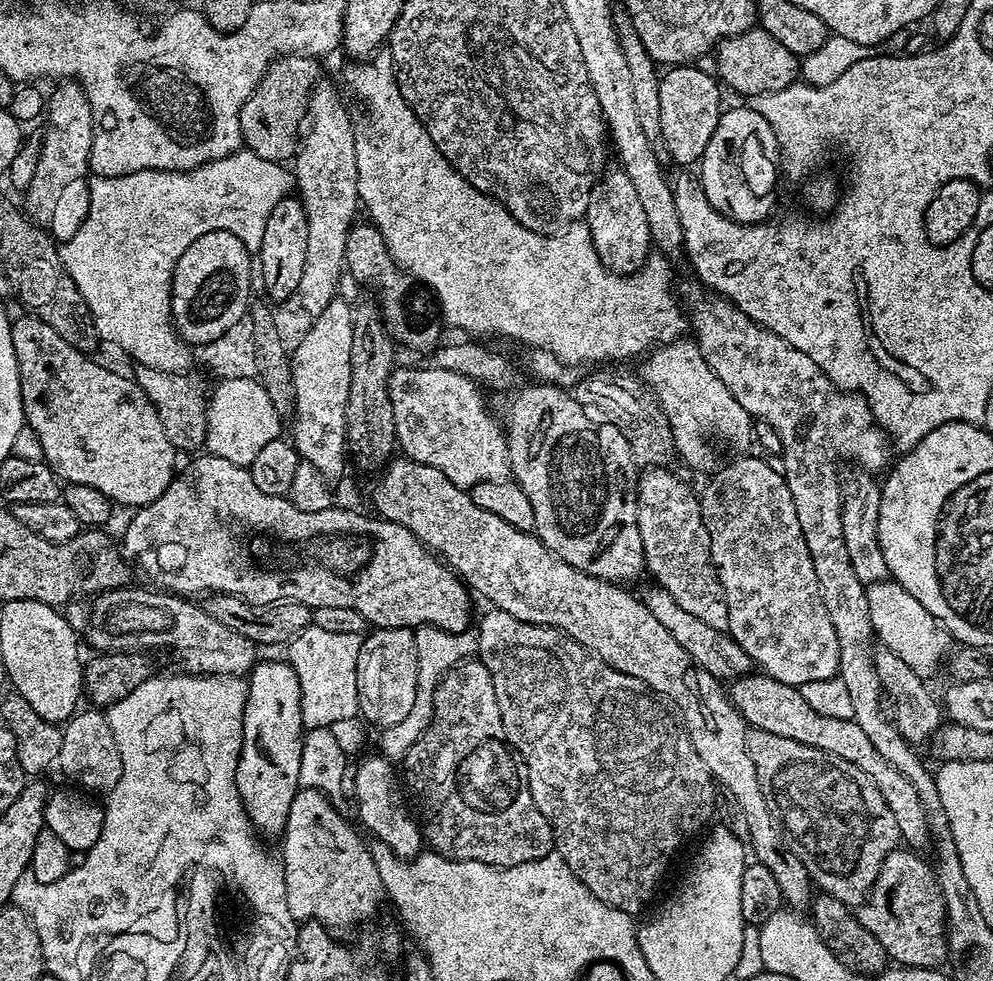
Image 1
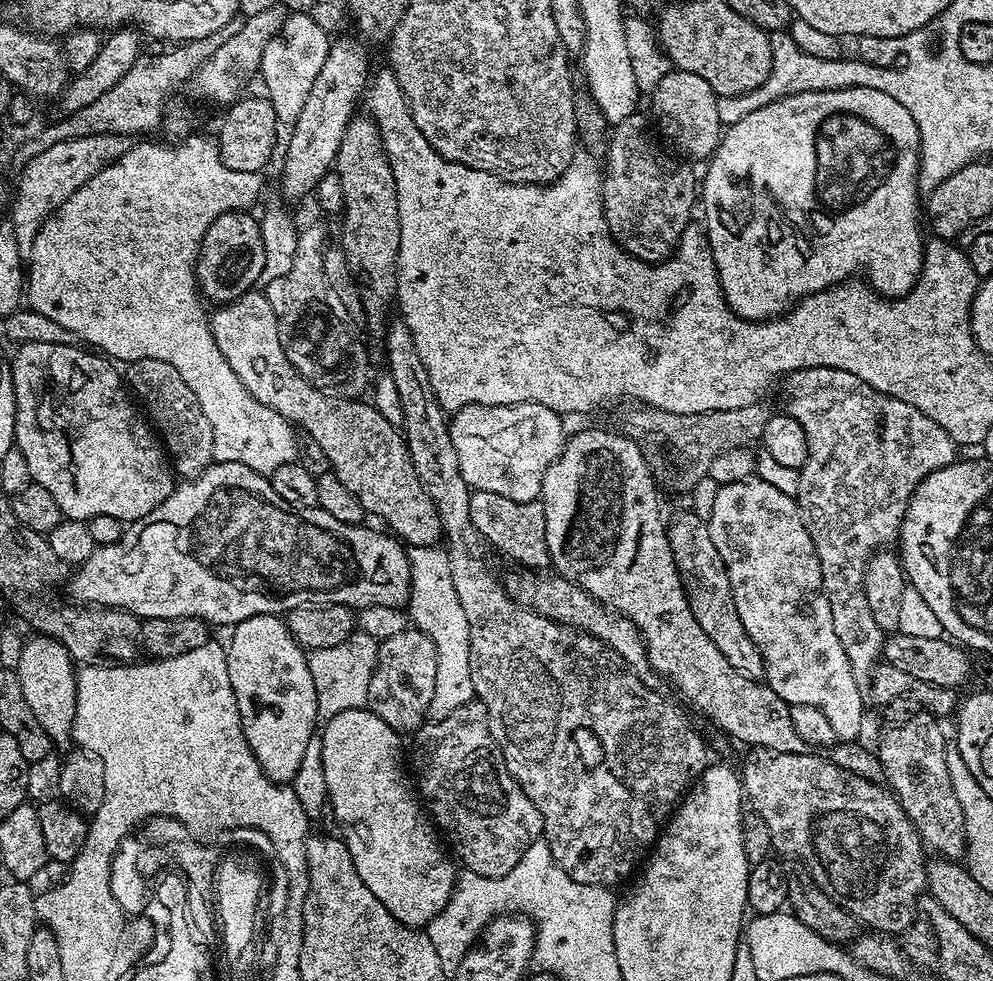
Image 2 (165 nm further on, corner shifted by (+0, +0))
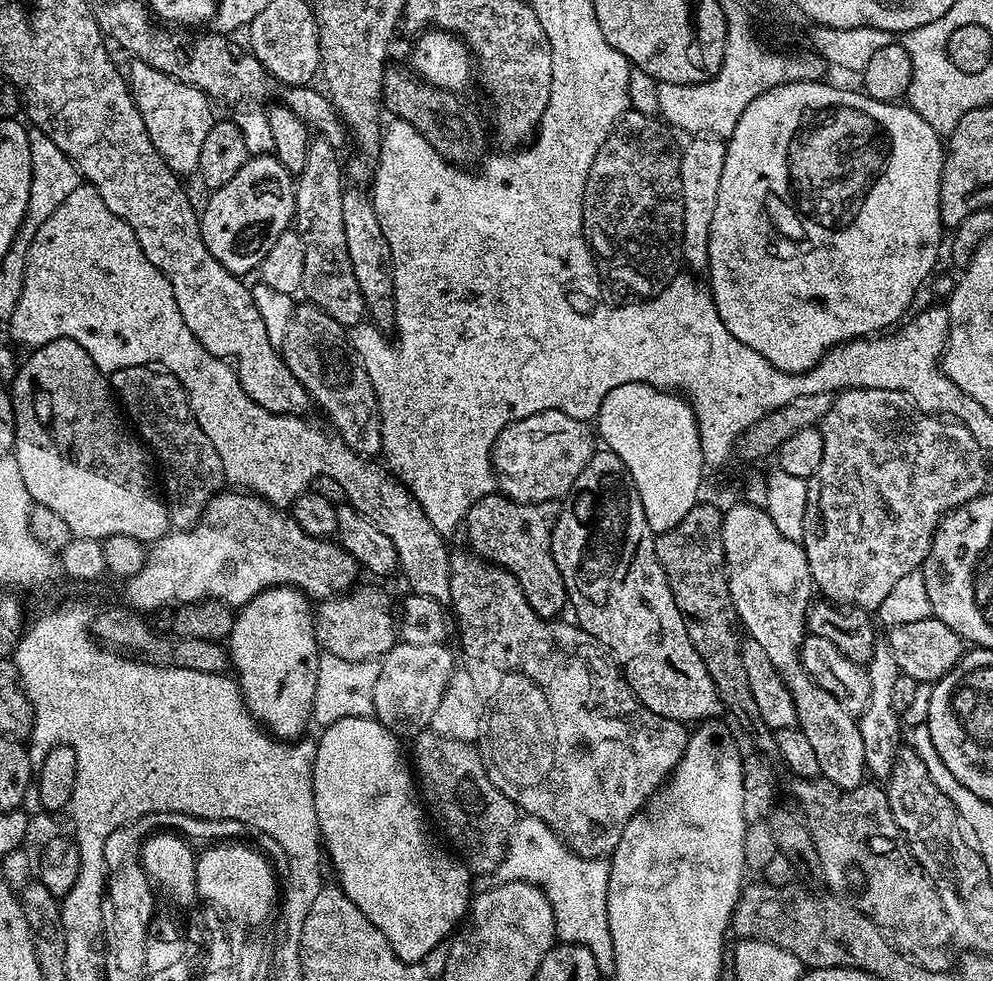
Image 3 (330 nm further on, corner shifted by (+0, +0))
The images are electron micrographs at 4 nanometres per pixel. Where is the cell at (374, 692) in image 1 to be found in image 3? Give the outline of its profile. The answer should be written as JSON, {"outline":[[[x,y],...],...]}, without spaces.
{"outline":[[[398,642],[379,661],[381,670],[374,685],[373,713],[375,719],[386,726],[397,738],[415,738],[431,725],[434,714],[438,710],[438,702],[442,702],[444,691],[452,681],[452,652],[444,644],[410,645]]]}

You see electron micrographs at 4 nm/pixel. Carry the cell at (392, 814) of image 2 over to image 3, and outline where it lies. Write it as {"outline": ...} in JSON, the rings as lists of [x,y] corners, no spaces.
{"outline":[[[371,715],[342,716],[333,719],[329,724],[332,725],[321,734],[320,740],[315,741],[316,758],[312,763],[312,789],[314,790],[314,810],[318,814],[320,839],[326,849],[327,859],[328,856],[332,859],[332,868],[336,871],[335,883],[344,891],[346,898],[350,898],[350,902],[354,902],[354,906],[358,906],[358,910],[362,910],[362,914],[366,914],[366,918],[370,918],[370,922],[374,922],[374,926],[378,926],[378,930],[382,930],[382,934],[386,934],[386,942],[390,942],[394,954],[402,963],[421,963],[426,958],[426,954],[430,954],[430,950],[434,950],[440,944],[445,943],[457,931],[461,921],[467,917],[474,895],[474,887],[472,888],[473,873],[469,872],[468,867],[457,859],[439,839],[436,841],[432,837],[433,829],[426,819],[426,808],[418,795],[418,784],[414,779],[413,769],[410,767],[409,761],[408,764],[404,761],[404,752],[400,749],[401,741],[395,734],[386,726],[382,726],[380,721]]]}

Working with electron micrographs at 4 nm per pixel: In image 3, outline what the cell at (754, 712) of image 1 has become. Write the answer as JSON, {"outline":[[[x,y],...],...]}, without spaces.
{"outline":[[[607,450],[593,451],[590,462],[586,462],[582,474],[578,474],[578,478],[574,478],[574,486],[570,486],[567,496],[560,504],[560,513],[552,531],[552,553],[554,554],[554,562],[558,566],[558,574],[562,574],[564,588],[568,591],[568,604],[576,611],[575,623],[579,624],[581,628],[585,628],[592,637],[599,640],[615,656],[616,663],[620,665],[621,673],[632,688],[632,693],[647,708],[654,710],[654,714],[662,714],[666,718],[681,722],[689,722],[688,720],[708,722],[719,717],[716,715],[721,715],[722,705],[718,690],[714,686],[714,678],[710,678],[710,670],[706,670],[706,662],[702,662],[698,650],[694,650],[694,642],[690,642],[690,634],[686,630],[682,614],[674,602],[674,594],[670,594],[670,586],[666,582],[664,567],[662,562],[658,562],[656,536],[650,530],[650,522],[646,522],[646,510],[642,510],[642,498],[638,498],[638,490],[630,478],[622,458],[618,458],[618,454]]]}

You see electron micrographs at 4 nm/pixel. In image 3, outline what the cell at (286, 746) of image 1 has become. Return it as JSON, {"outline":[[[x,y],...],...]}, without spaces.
{"outline":[[[265,588],[236,612],[232,633],[226,641],[226,651],[239,690],[244,696],[244,704],[257,724],[267,729],[277,740],[292,742],[303,737],[308,719],[312,720],[314,716],[315,687],[318,684],[318,666],[322,653],[320,645],[316,643],[316,625],[309,597],[297,588]]]}

